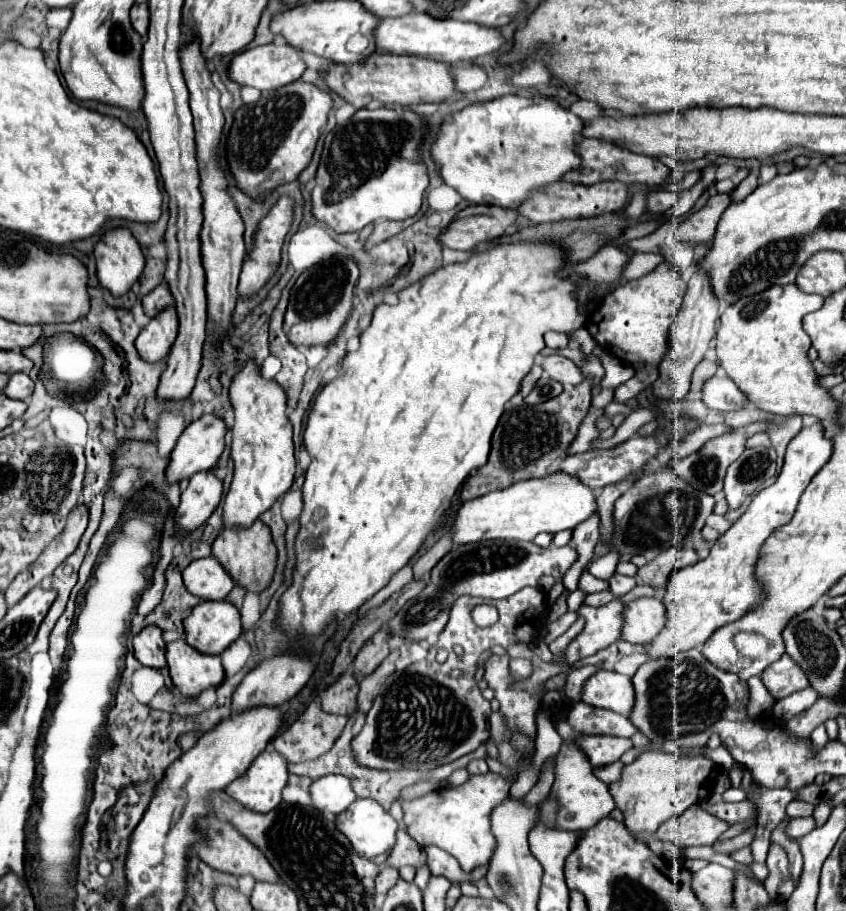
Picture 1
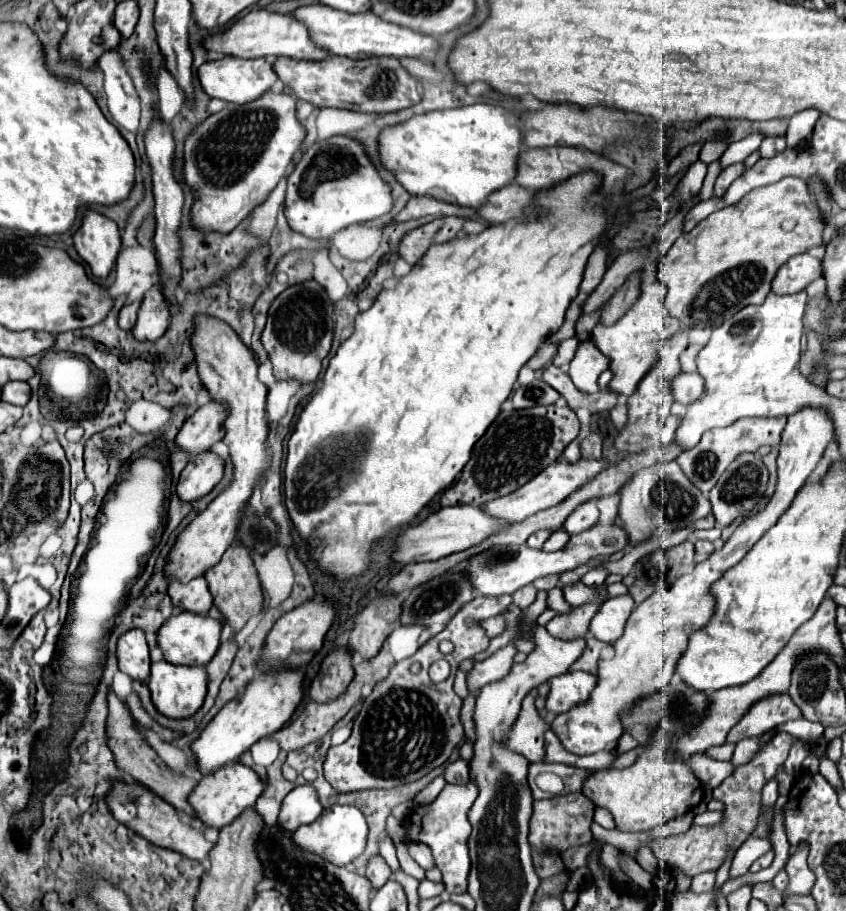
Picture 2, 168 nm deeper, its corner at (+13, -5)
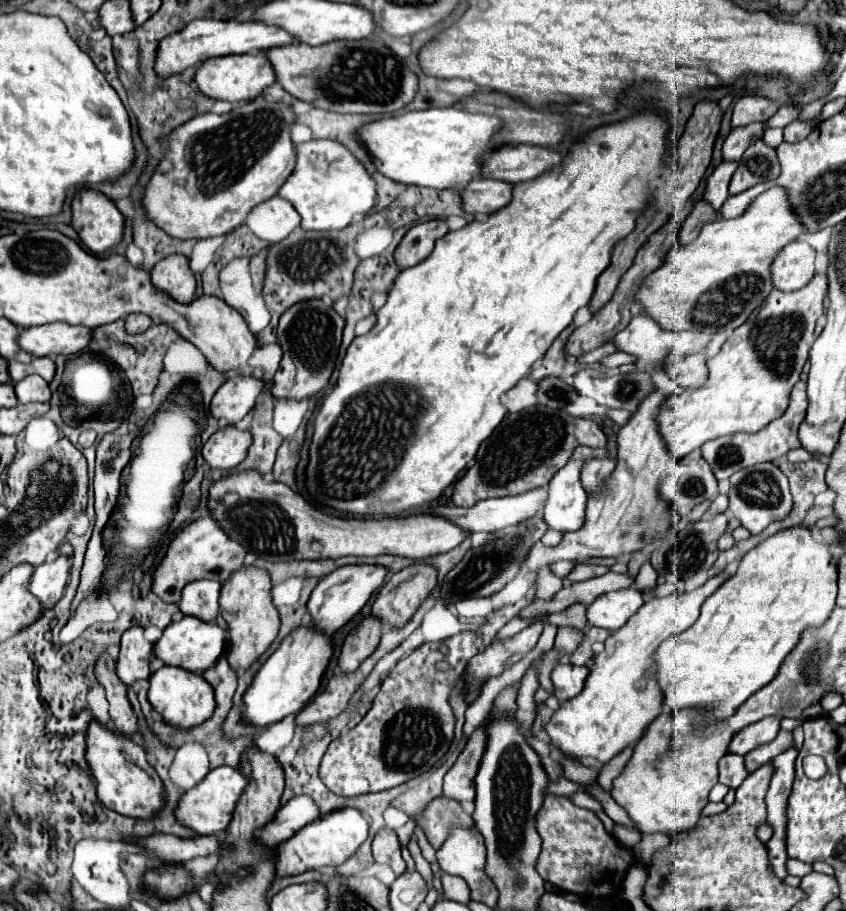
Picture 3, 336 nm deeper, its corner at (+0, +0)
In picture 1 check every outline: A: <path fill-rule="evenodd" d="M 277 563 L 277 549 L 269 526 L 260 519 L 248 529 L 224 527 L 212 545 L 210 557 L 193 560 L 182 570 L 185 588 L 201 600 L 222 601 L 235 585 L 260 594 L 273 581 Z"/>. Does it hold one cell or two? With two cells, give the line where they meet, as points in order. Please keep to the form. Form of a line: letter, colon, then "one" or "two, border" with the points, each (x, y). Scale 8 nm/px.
A: two, border (211, 556), (223, 569), (236, 583)

